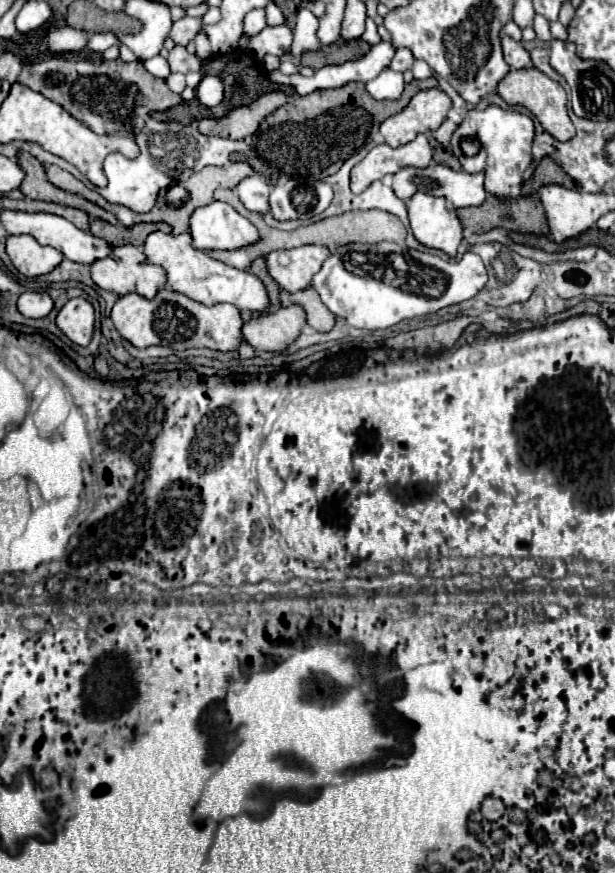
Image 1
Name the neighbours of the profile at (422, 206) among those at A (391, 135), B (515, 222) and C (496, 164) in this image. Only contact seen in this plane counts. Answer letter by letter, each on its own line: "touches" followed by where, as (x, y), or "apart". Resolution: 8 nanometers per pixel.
A: apart
B: touches (460, 221)
C: apart

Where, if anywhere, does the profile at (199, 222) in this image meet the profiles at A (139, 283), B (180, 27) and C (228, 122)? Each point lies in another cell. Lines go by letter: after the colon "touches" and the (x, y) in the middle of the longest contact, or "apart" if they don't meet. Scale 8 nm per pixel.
A: apart
B: apart
C: apart

